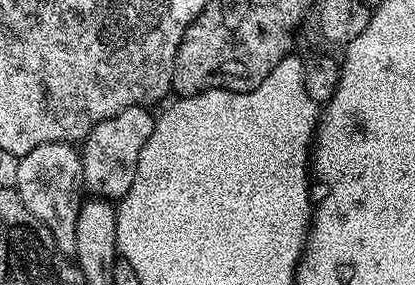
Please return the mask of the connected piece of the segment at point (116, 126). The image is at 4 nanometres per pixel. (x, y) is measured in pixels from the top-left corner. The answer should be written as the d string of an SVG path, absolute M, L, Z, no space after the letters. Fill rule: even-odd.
M128 107L115 117L99 121L95 129L83 140L80 148L83 165L83 183L89 187L94 196L110 201L124 200L131 189L131 181L135 181L135 165L139 165L139 153L143 153L143 145L147 145L147 137L151 137L151 129L155 122L152 110L144 107Z

